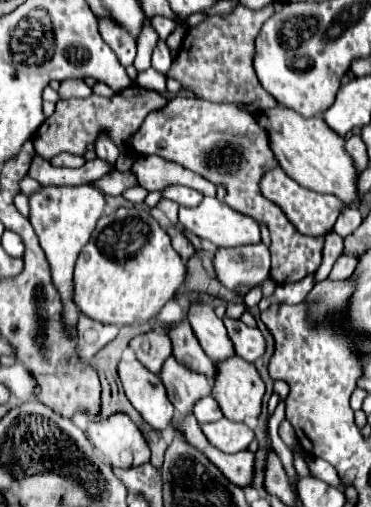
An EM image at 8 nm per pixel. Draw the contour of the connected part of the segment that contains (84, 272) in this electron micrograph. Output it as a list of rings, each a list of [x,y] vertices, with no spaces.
[[[118,207],[114,213],[100,217],[88,245],[80,251],[76,269],[74,269],[74,301],[82,313],[90,319],[112,323],[112,325],[132,325],[134,321],[150,321],[154,319],[162,307],[174,299],[176,291],[186,283],[186,263],[174,251],[168,233],[160,227],[160,223],[146,209],[136,207]]]

